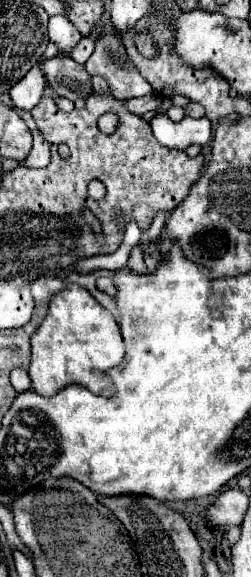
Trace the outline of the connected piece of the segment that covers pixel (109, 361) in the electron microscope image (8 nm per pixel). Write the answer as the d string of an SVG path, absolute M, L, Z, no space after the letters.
M78 284L68 286L50 302L48 316L32 336L30 380L40 396L54 396L68 384L80 384L94 394L112 392L106 372L124 360L124 342L114 316L102 308L88 290Z

